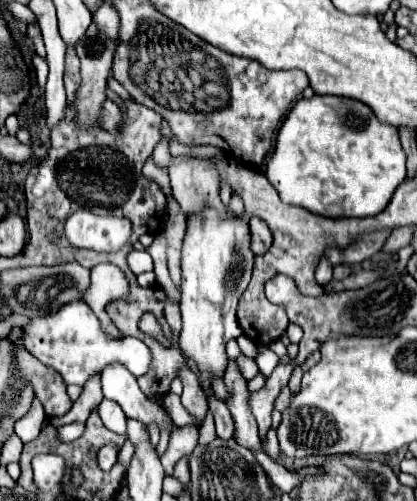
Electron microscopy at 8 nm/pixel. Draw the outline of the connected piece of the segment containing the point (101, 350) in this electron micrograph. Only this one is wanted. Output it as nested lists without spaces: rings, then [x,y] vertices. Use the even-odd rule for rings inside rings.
[[[70,302],[62,306],[56,314],[48,314],[48,318],[32,320],[32,324],[22,332],[22,344],[42,364],[58,370],[66,384],[76,386],[84,386],[94,374],[100,374],[100,370],[108,362],[122,362],[134,376],[144,374],[150,366],[148,346],[136,338],[124,340],[108,338],[96,314],[90,310],[86,302]]]

